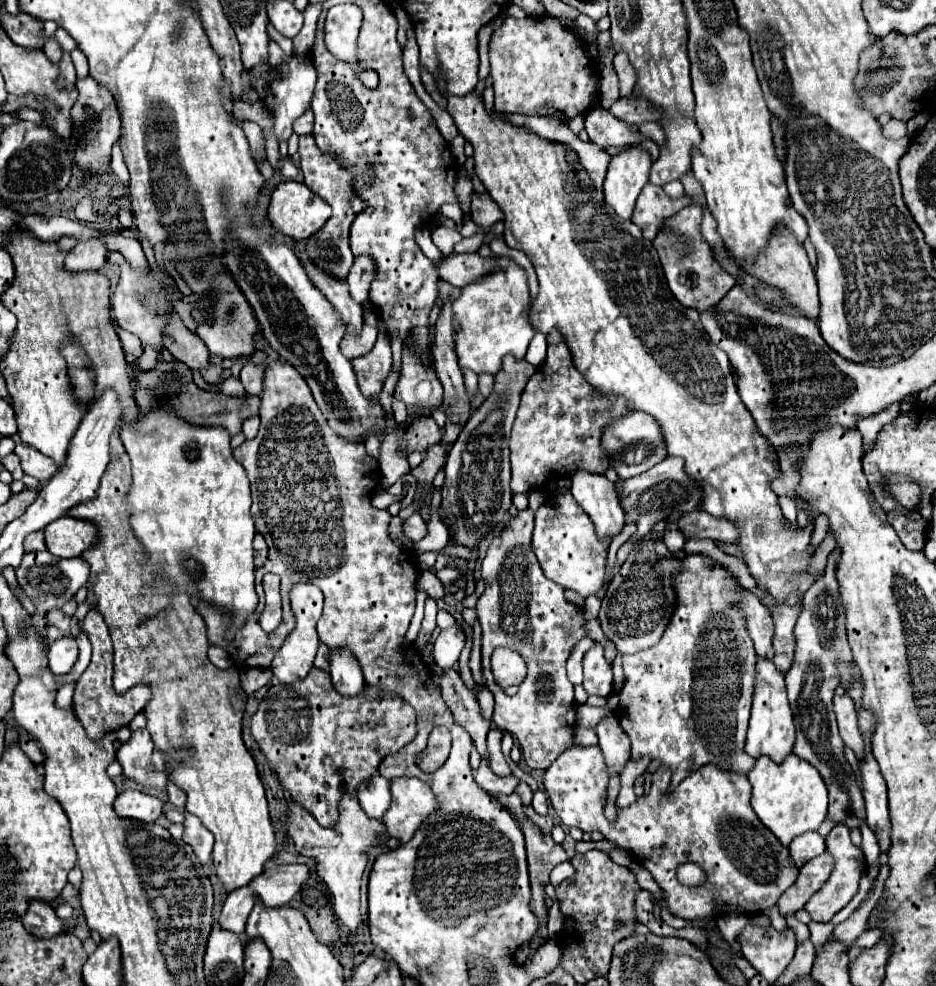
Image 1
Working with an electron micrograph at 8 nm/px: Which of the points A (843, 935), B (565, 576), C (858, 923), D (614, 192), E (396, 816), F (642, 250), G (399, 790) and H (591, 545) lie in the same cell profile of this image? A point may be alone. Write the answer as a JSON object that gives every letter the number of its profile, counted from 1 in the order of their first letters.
{"A":1,"B":2,"C":1,"D":3,"E":4,"F":5,"G":4,"H":2}

